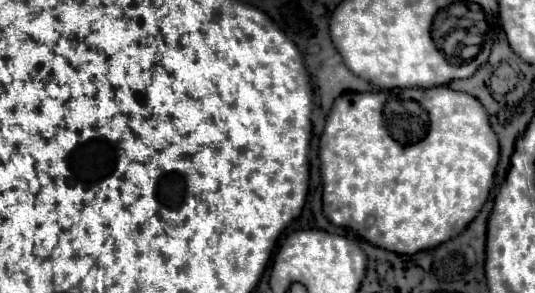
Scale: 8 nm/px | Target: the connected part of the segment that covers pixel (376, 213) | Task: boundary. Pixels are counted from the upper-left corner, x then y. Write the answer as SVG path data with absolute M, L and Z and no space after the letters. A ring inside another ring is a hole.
M440 86L440 88L398 88L398 90L378 90L378 92L346 92L340 98L336 98L324 132L320 136L320 178L324 184L324 194L322 194L322 206L324 206L324 214L326 218L334 224L334 226L344 226L344 228L352 228L354 232L358 232L362 238L366 238L370 244L378 246L378 248L386 248L392 250L396 254L416 254L424 248L434 248L436 244L442 244L454 236L458 236L480 212L480 208L484 206L486 198L489 197L493 187L494 175L496 172L496 164L498 164L498 156L500 156L500 146L496 140L496 134L490 124L488 124L488 112L484 110L484 106L470 94L466 92L456 92L450 90L448 86ZM340 162L348 162L350 166L354 166L354 174L356 178L352 180L352 186L348 190L338 188L338 174L336 168Z

